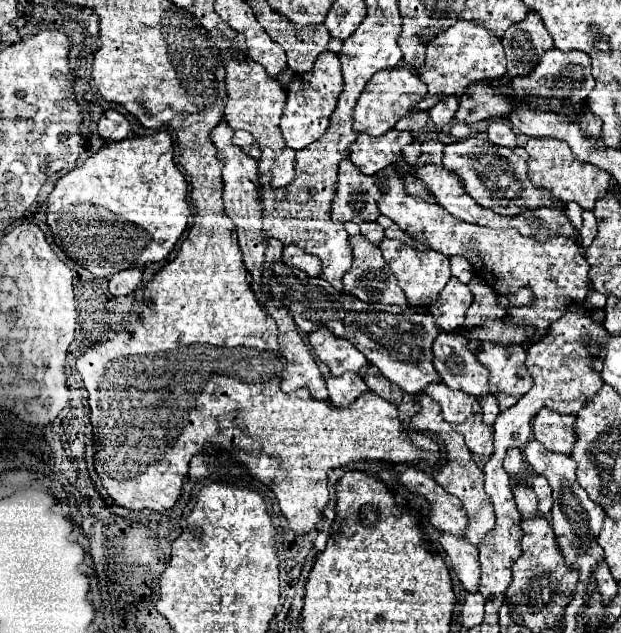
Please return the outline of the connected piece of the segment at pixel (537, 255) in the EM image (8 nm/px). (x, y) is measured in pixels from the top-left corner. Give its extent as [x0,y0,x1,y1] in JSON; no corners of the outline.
[377,167,593,341]

